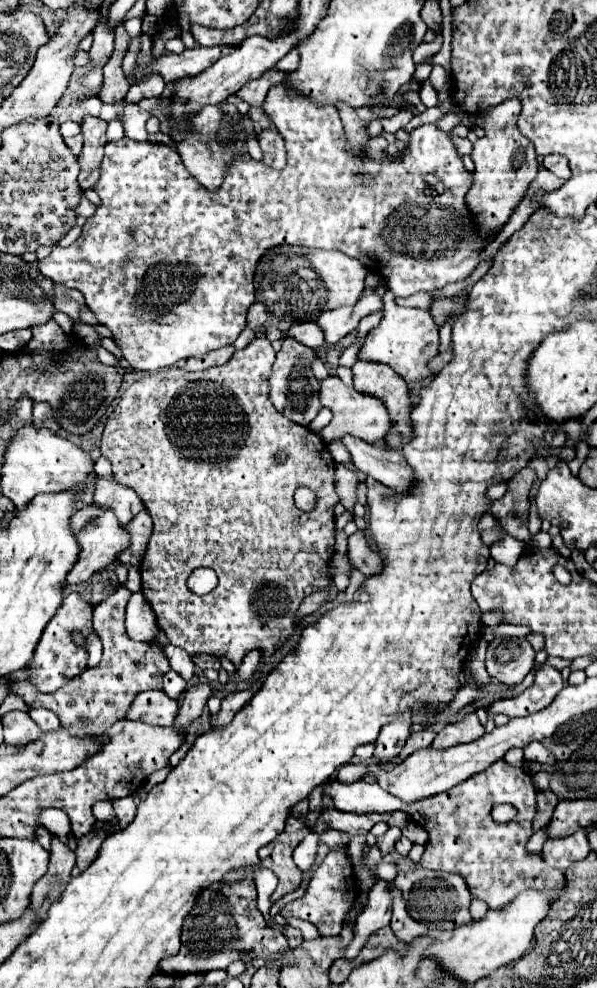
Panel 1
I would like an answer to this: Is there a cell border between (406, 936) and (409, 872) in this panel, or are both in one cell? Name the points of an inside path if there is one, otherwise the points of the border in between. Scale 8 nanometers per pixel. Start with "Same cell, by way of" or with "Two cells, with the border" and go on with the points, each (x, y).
Two cells, with the border (392, 886), (397, 887), (401, 892), (401, 897), (405, 902), (405, 911), (407, 911), (409, 917), (412, 917), (416, 922), (429, 925), (430, 928)

